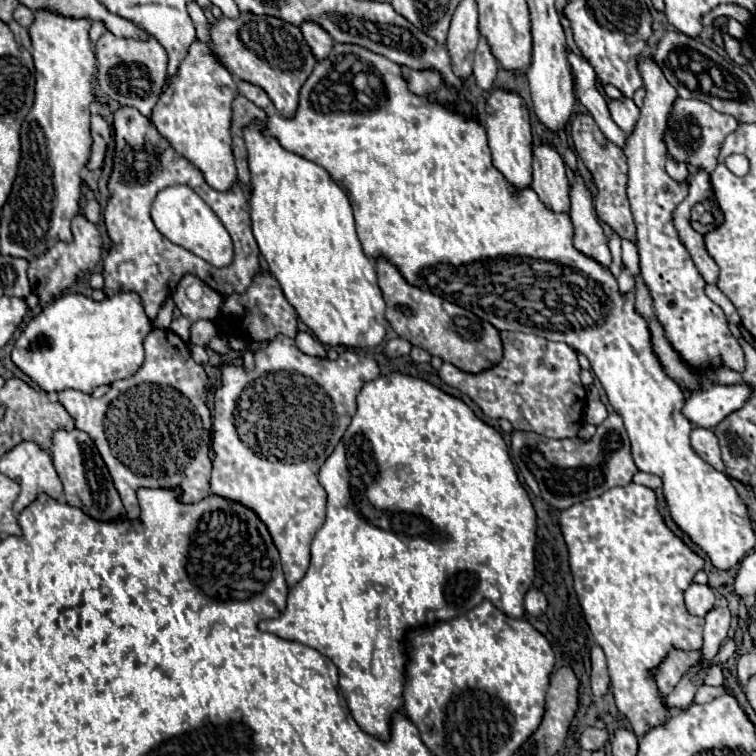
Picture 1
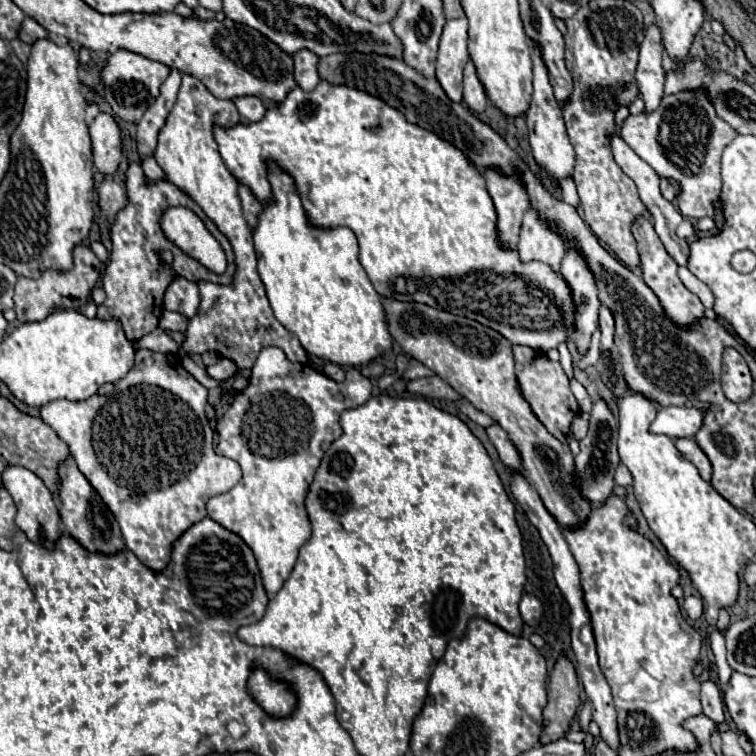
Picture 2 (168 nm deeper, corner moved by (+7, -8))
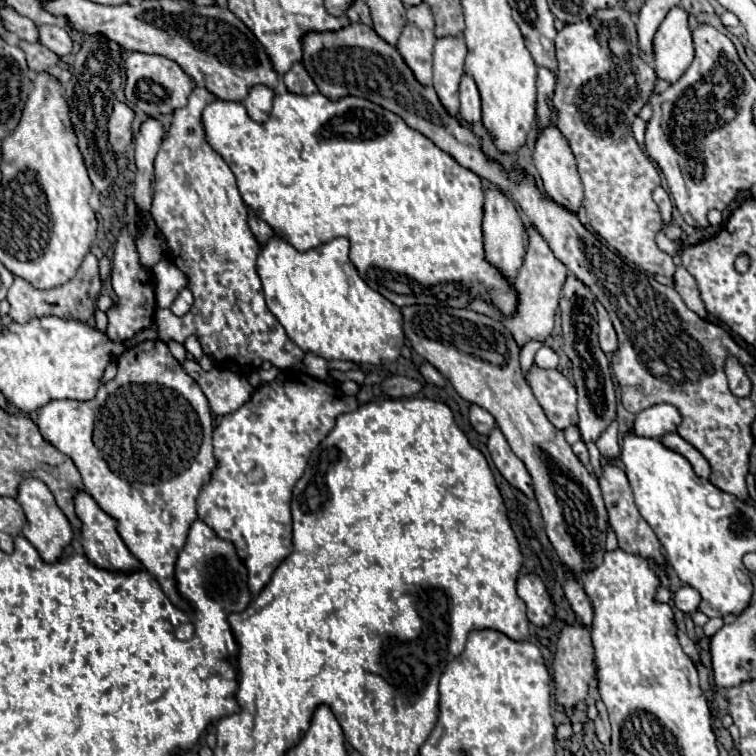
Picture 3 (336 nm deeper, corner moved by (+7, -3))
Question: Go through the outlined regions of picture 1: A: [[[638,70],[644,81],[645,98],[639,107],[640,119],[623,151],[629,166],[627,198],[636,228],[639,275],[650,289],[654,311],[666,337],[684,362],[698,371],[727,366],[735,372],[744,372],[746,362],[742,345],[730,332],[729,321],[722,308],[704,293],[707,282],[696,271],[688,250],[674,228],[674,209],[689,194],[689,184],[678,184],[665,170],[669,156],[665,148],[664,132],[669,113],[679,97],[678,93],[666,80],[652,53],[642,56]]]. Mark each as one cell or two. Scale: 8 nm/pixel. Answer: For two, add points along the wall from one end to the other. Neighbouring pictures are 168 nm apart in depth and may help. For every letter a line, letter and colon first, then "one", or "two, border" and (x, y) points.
A: one

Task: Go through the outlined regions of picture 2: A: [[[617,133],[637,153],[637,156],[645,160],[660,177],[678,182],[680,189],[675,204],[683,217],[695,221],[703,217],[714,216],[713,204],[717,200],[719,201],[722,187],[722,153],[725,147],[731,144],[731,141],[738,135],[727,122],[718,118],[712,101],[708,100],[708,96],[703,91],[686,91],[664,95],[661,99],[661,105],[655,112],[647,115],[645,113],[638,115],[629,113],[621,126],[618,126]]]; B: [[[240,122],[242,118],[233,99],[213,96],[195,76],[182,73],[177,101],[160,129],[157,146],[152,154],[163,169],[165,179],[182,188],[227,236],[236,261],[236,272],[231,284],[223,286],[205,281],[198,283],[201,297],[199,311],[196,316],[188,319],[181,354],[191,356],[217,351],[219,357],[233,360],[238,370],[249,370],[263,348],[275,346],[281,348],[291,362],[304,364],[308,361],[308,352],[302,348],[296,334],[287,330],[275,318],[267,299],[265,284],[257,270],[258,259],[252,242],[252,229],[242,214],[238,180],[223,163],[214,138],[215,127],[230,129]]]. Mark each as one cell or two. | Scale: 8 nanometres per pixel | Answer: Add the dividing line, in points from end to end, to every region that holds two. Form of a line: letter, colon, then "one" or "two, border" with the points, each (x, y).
A: one
B: one

